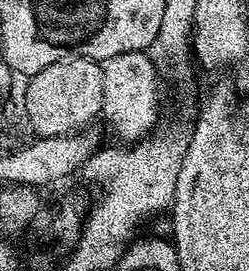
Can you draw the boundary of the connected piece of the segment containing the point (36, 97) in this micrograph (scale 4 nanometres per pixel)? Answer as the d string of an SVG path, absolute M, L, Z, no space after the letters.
M63 58L31 75L24 90L24 114L36 138L74 134L95 120L104 104L104 72L92 58Z

